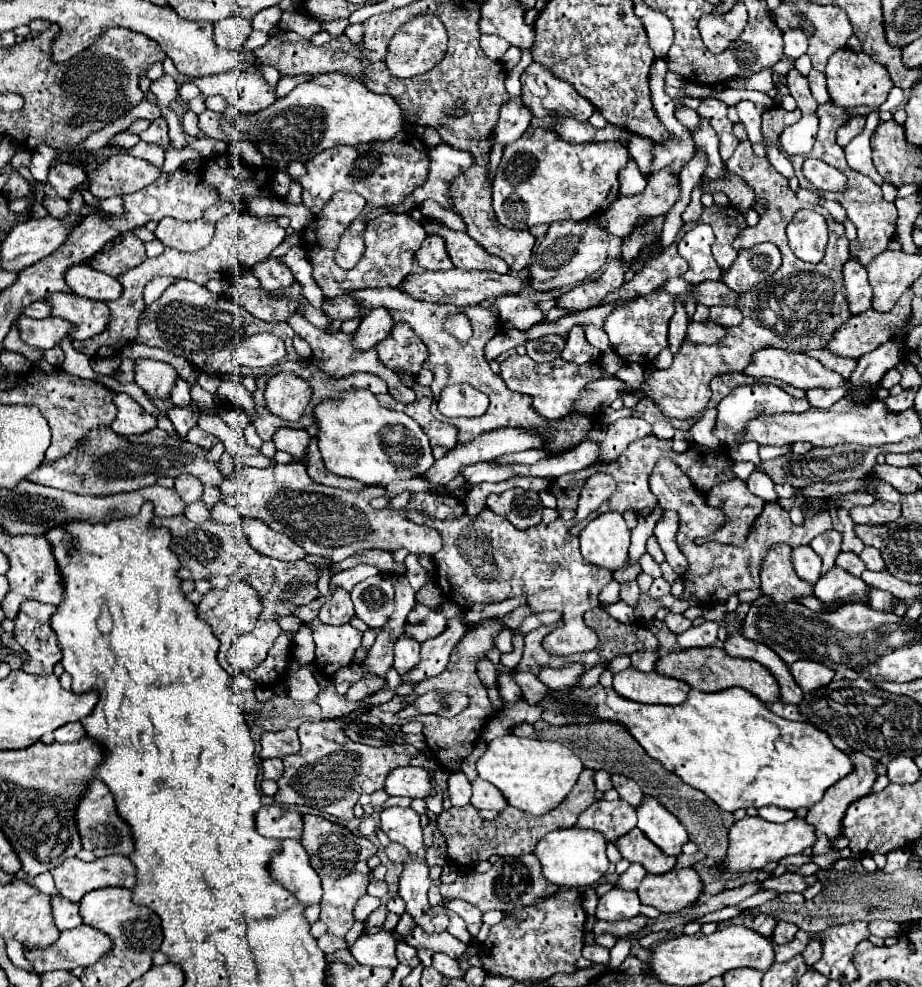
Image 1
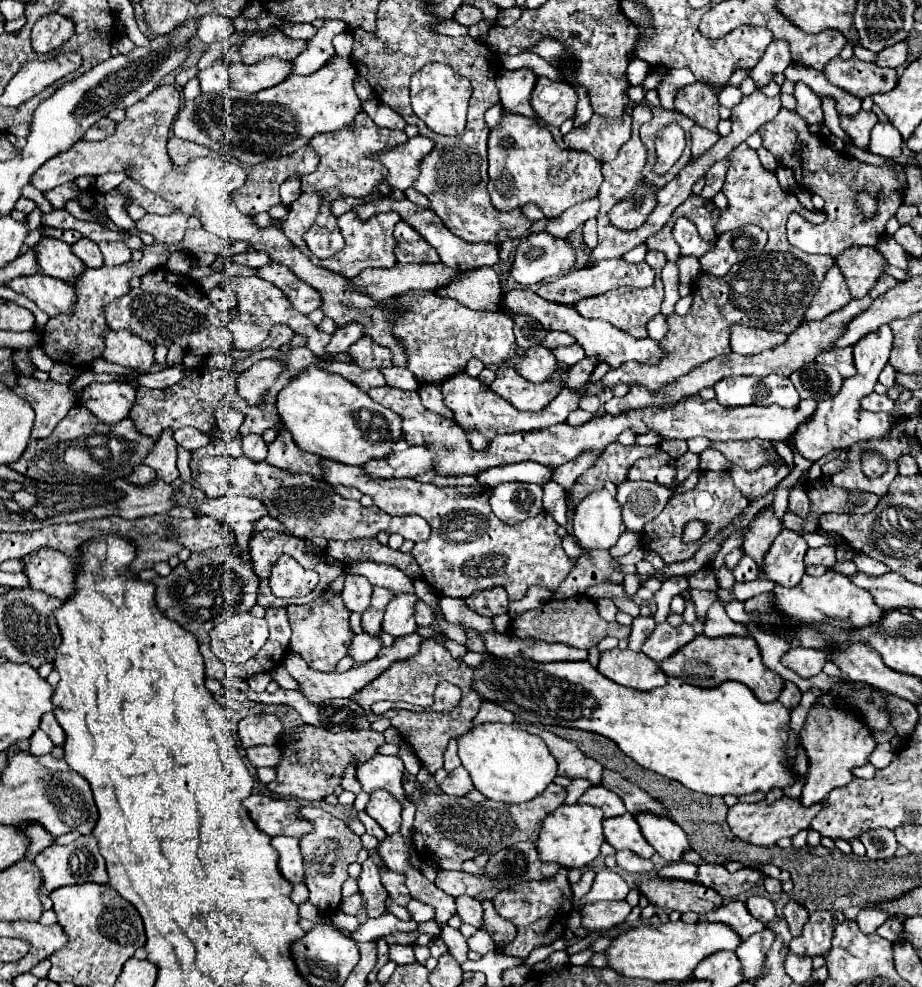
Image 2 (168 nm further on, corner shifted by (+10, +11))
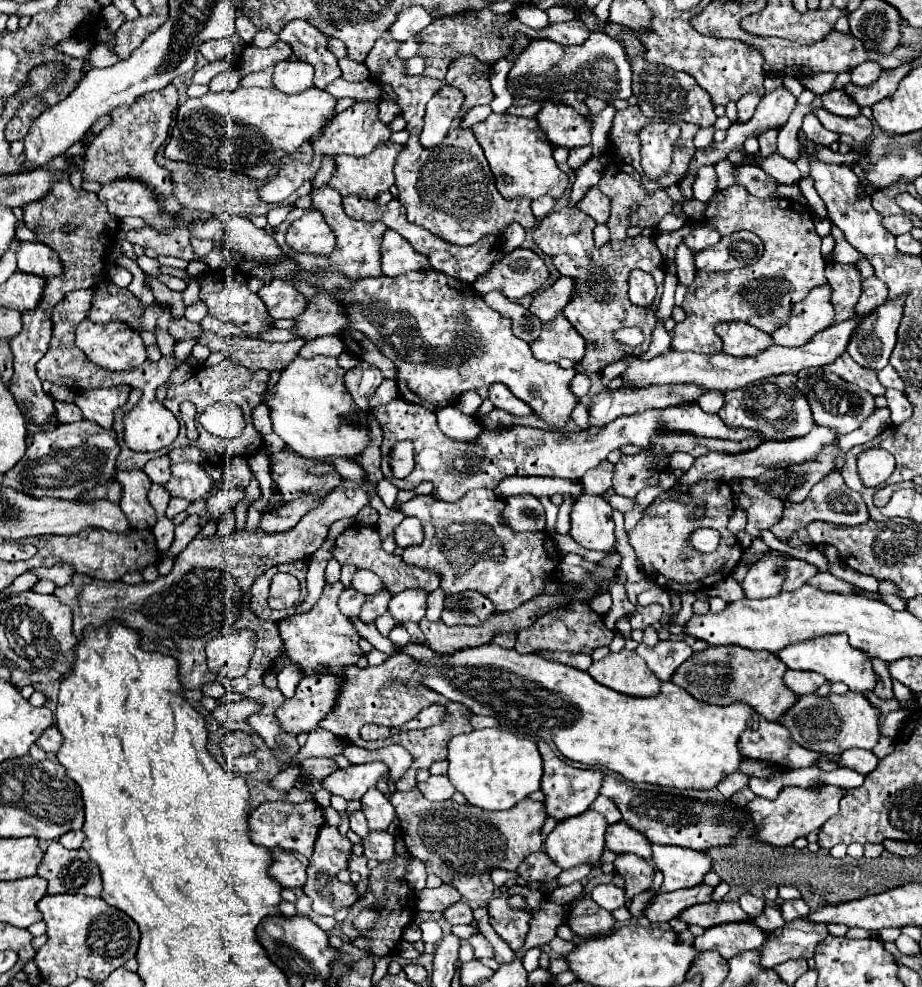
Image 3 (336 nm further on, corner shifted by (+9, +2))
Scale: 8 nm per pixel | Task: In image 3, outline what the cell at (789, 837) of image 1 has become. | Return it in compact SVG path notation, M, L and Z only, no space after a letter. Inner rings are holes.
M820 785L820 787L784 787L776 801L756 797L746 807L750 809L750 817L756 825L756 839L768 841L770 845L792 845L794 839L806 837L810 831L820 829L824 821L838 813L838 803L844 797L846 789L834 785Z

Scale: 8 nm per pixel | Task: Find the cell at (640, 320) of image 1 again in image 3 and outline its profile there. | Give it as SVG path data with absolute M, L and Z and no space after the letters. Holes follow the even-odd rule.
M563 208L554 211L534 227L532 239L536 247L546 253L560 275L574 279L574 297L566 303L564 315L574 325L574 329L586 341L586 353L580 361L582 369L590 373L602 373L604 367L616 363L620 357L628 355L628 347L620 345L612 339L612 333L622 327L638 327L642 329L646 341L636 347L638 355L644 353L652 341L652 331L658 323L656 309L662 297L662 281L664 281L664 259L652 237L638 235L628 241L608 241L604 247L596 247L593 229L596 223L578 208ZM640 269L654 277L658 293L650 307L632 305L628 299L628 275L630 271Z

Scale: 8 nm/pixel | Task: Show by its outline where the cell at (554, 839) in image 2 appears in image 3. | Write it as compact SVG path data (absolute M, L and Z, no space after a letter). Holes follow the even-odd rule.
M586 811L582 815L564 819L564 821L560 821L556 825L556 829L544 841L544 851L562 869L570 869L570 867L576 867L580 863L594 865L594 863L600 861L600 855L604 851L604 833L606 833L606 827L608 827L606 817L596 813L596 811Z

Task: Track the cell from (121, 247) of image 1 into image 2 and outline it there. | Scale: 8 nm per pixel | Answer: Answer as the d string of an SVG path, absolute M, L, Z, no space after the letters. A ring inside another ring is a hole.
M121 240L119 242L99 242L99 248L103 252L107 266L125 264L127 260L131 260L131 250Z

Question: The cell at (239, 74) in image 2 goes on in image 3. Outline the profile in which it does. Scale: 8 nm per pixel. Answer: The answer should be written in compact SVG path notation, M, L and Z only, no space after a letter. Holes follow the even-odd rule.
M282 61L274 69L274 85L282 93L302 93L314 87L314 67L302 61Z

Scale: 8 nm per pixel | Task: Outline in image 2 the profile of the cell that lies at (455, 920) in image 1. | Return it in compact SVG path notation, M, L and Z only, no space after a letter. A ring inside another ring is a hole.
M443 926L441 938L447 944L449 952L455 956L455 960L459 960L459 964L463 964L467 960L467 952L469 952L469 946L467 946L465 936L459 930L451 928L451 926Z

